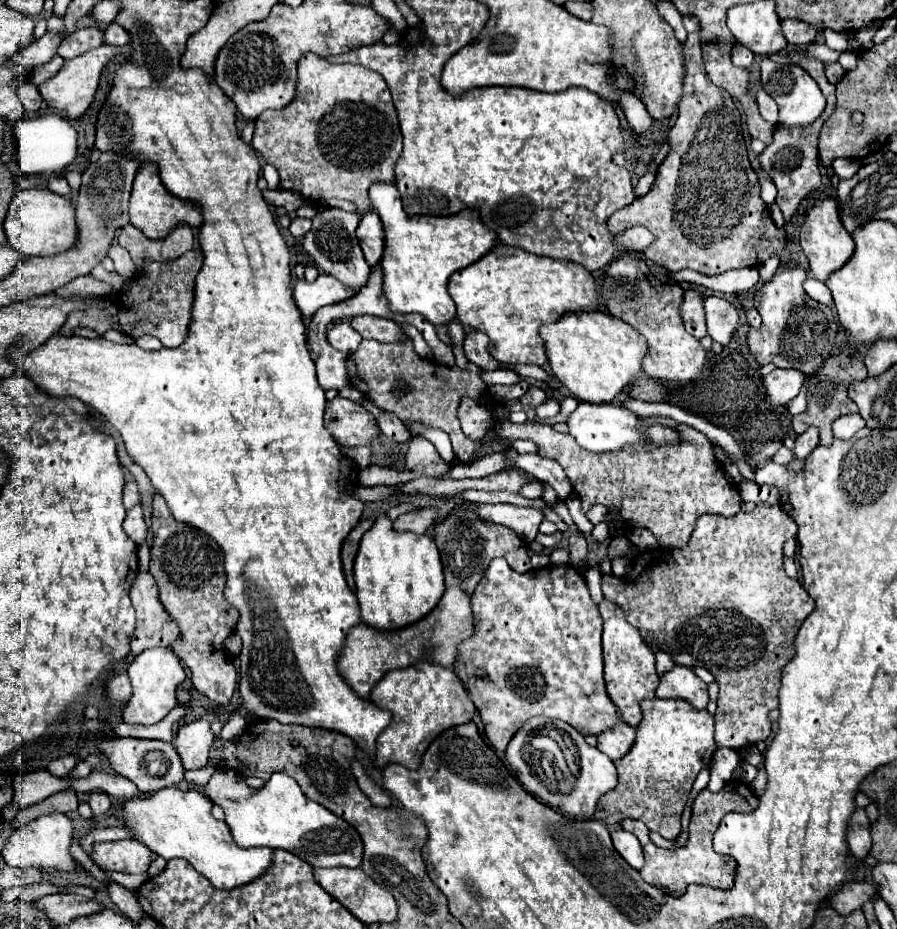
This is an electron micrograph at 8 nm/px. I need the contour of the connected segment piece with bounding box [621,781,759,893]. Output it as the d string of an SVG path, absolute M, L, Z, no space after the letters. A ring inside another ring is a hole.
M739 781L727 783L719 793L711 793L709 789L701 791L699 797L693 803L689 839L687 839L687 843L683 847L677 847L677 849L661 849L661 847L653 845L653 841L649 839L649 831L641 821L625 819L621 823L621 827L625 831L631 831L639 839L639 843L643 847L643 853L645 853L645 867L639 871L643 881L663 889L665 893L685 893L687 885L691 885L691 883L709 885L709 887L717 887L717 889L731 889L733 883L735 883L737 863L733 861L733 857L719 855L719 853L713 851L713 845L711 845L713 833L719 827L719 821L723 819L723 815L733 813L733 811L749 813L749 811L753 811L757 807L757 803L759 801L753 795L753 791L747 785L739 783Z

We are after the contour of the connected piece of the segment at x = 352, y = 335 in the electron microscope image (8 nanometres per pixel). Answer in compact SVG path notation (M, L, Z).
M339 321L333 325L331 331L327 331L327 341L341 353L353 353L357 345L363 341L363 337L349 325L349 321Z

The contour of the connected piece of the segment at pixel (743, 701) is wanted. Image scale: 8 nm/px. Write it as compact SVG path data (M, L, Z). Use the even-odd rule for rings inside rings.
M757 505L751 513L739 511L733 517L719 517L719 515L703 515L697 521L695 531L691 533L691 539L685 547L681 549L651 549L643 551L637 555L631 563L631 571L623 577L615 577L613 573L603 575L601 587L603 595L607 601L613 601L619 605L627 617L627 621L641 631L643 641L649 645L657 645L659 649L667 651L675 665L703 665L711 675L715 675L715 681L719 685L719 701L717 701L717 713L715 713L715 741L717 747L731 747L731 749L741 749L759 741L765 741L771 735L771 721L769 721L769 711L773 711L779 705L777 691L781 685L781 669L789 663L789 659L795 657L795 633L803 625L805 617L813 611L813 599L807 595L807 591L801 587L797 579L787 577L783 569L783 543L791 537L797 535L797 525L795 521L779 507L779 505Z

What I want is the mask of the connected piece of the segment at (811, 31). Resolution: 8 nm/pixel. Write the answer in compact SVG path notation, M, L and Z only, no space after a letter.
M785 19L783 21L783 33L787 37L787 41L795 47L799 45L809 45L817 39L819 31L817 27L805 23L805 21L799 21L799 19Z

